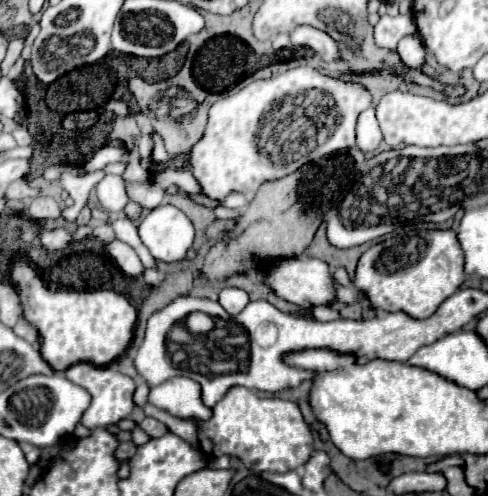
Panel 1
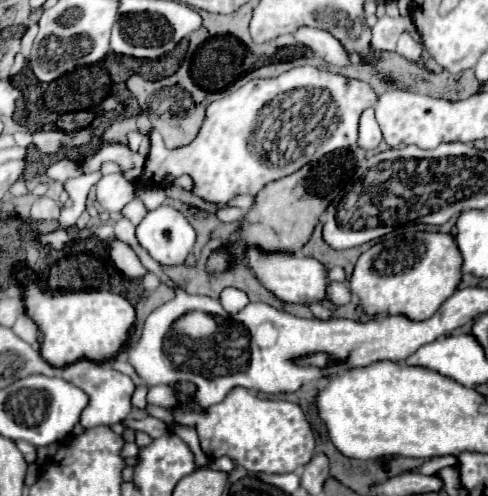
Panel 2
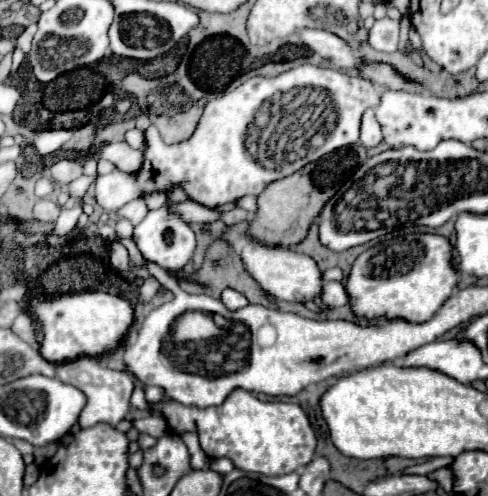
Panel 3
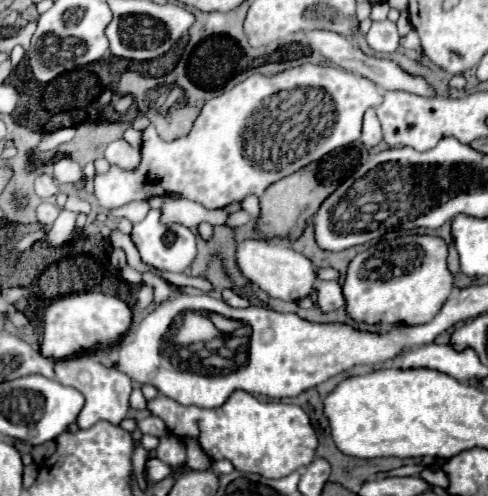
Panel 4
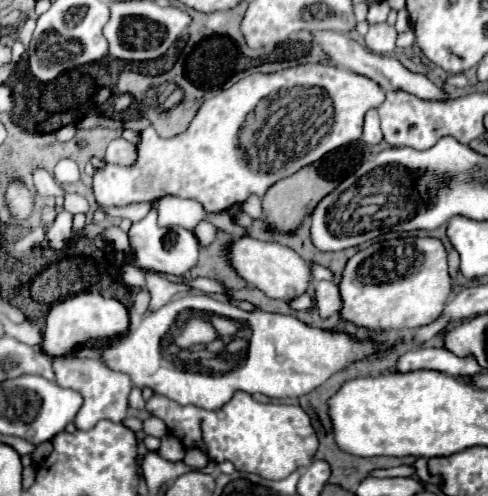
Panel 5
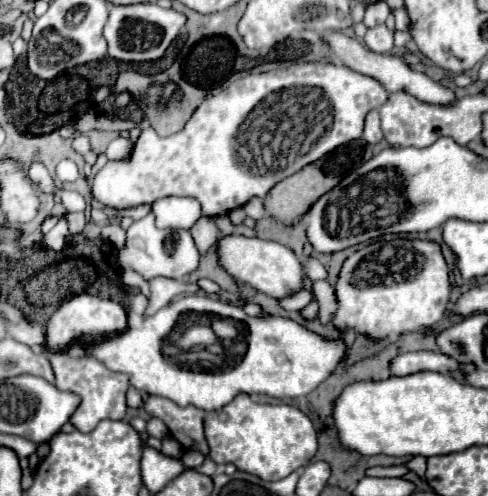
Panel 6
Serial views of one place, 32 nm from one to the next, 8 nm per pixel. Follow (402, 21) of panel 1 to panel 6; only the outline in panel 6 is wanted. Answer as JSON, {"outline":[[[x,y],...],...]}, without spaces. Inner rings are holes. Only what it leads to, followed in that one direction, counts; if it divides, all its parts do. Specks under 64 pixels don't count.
{"outline":[[[386,24],[368,28],[368,32],[366,32],[366,36],[364,36],[364,42],[366,42],[366,46],[368,46],[372,52],[388,54],[388,52],[392,52],[392,48],[394,48],[394,30],[386,28]]]}

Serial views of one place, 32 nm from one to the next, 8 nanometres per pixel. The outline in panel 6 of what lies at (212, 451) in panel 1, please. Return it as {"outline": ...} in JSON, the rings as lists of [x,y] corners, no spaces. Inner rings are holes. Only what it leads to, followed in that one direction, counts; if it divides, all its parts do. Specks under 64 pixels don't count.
{"outline":[[[238,394],[230,404],[220,410],[204,414],[204,436],[210,446],[210,458],[216,464],[234,464],[238,470],[256,474],[262,480],[282,480],[300,466],[308,466],[316,454],[316,430],[310,418],[296,406],[288,404],[258,404],[248,394]]]}

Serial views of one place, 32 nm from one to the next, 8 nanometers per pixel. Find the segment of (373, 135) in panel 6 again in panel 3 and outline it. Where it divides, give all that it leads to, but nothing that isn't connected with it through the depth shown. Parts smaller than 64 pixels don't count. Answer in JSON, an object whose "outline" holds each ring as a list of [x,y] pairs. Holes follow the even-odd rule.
{"outline":[[[366,110],[362,116],[362,126],[360,126],[360,144],[364,148],[374,148],[382,142],[382,132],[380,132],[380,124],[374,116],[374,110]]]}

